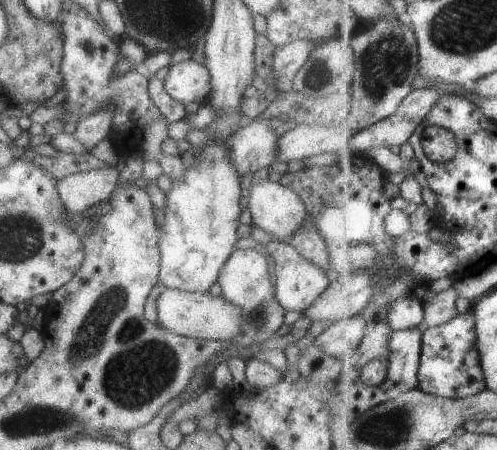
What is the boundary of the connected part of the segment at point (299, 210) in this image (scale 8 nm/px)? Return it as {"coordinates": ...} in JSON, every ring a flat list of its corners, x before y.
{"coordinates":[[269,179,250,187,247,206,252,218,251,226,271,234,273,240,293,238,307,216,300,197,290,188]]}

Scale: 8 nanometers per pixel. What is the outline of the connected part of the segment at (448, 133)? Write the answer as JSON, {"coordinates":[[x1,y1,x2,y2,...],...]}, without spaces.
{"coordinates":[[429,125,425,129,422,145,428,157,438,165,446,165,452,161,460,149,453,130,437,125]]}

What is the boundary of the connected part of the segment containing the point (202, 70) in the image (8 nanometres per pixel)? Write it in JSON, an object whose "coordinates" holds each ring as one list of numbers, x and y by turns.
{"coordinates":[[192,59,184,60,169,66,163,88,173,100,181,104,202,104,210,93,210,74,204,64]]}

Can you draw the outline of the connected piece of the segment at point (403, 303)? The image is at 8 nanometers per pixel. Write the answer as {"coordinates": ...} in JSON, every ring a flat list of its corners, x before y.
{"coordinates":[[415,296,395,298,388,312,388,323,393,331,412,329,426,319,424,304]]}

